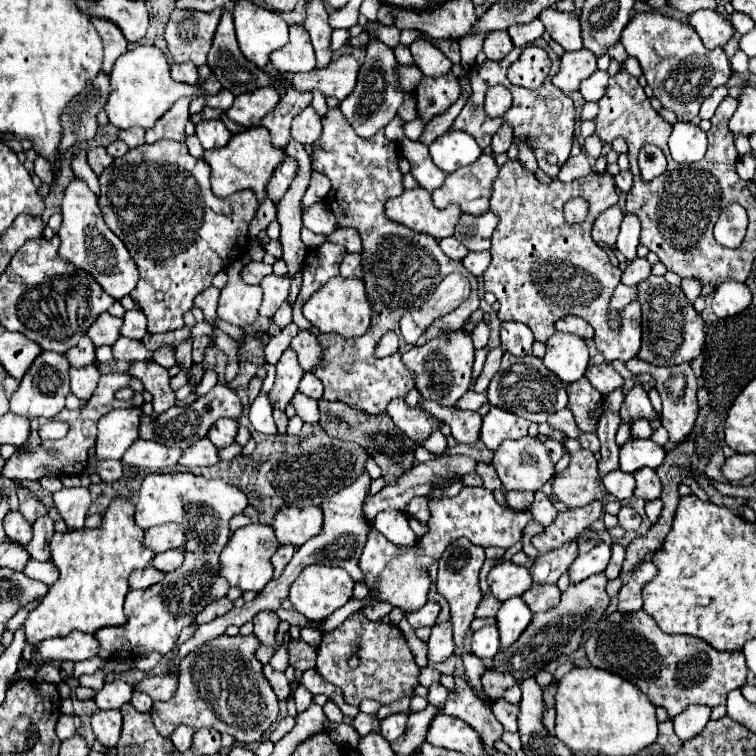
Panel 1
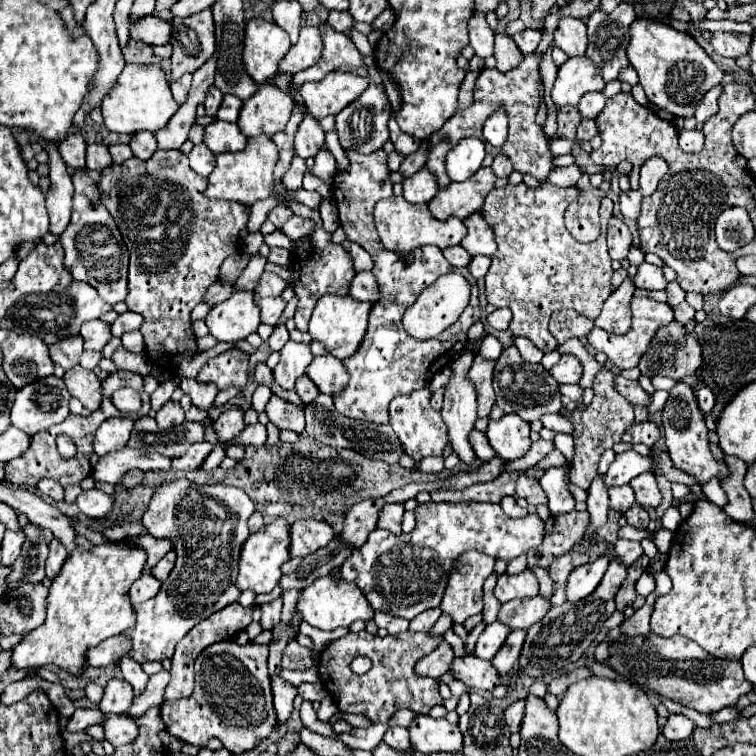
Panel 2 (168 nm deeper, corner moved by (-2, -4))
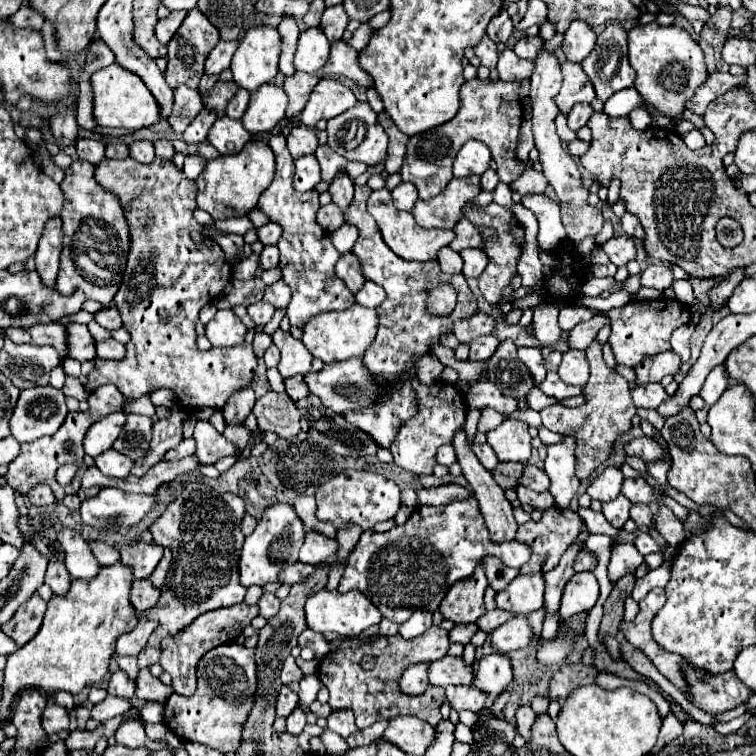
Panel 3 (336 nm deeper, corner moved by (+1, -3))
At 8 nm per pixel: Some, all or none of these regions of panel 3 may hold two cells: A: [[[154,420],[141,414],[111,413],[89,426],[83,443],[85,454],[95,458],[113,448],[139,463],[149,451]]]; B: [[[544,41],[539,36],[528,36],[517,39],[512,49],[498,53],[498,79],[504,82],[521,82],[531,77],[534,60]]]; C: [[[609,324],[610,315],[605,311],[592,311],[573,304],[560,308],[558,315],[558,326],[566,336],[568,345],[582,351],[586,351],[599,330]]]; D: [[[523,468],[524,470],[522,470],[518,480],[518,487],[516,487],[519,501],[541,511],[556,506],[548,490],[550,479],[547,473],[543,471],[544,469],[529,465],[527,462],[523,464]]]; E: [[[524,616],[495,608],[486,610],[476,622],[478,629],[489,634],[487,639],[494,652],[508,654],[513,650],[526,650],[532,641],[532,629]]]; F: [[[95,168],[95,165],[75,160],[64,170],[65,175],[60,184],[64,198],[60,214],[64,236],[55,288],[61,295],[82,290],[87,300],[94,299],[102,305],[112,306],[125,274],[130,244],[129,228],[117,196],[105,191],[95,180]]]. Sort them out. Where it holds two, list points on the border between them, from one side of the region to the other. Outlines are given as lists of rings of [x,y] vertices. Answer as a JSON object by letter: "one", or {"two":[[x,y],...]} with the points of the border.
{"A":{"two":[[126,414],[122,430],[112,447]]},"B":{"two":[[512,48],[522,58],[533,61]]},"C":{"two":[[595,311],[590,318],[579,322],[566,336]]},"D":{"two":[[518,487],[528,487],[538,491],[548,490]]},"E":{"two":[[517,616],[496,626],[489,634]]},"F":"one"}

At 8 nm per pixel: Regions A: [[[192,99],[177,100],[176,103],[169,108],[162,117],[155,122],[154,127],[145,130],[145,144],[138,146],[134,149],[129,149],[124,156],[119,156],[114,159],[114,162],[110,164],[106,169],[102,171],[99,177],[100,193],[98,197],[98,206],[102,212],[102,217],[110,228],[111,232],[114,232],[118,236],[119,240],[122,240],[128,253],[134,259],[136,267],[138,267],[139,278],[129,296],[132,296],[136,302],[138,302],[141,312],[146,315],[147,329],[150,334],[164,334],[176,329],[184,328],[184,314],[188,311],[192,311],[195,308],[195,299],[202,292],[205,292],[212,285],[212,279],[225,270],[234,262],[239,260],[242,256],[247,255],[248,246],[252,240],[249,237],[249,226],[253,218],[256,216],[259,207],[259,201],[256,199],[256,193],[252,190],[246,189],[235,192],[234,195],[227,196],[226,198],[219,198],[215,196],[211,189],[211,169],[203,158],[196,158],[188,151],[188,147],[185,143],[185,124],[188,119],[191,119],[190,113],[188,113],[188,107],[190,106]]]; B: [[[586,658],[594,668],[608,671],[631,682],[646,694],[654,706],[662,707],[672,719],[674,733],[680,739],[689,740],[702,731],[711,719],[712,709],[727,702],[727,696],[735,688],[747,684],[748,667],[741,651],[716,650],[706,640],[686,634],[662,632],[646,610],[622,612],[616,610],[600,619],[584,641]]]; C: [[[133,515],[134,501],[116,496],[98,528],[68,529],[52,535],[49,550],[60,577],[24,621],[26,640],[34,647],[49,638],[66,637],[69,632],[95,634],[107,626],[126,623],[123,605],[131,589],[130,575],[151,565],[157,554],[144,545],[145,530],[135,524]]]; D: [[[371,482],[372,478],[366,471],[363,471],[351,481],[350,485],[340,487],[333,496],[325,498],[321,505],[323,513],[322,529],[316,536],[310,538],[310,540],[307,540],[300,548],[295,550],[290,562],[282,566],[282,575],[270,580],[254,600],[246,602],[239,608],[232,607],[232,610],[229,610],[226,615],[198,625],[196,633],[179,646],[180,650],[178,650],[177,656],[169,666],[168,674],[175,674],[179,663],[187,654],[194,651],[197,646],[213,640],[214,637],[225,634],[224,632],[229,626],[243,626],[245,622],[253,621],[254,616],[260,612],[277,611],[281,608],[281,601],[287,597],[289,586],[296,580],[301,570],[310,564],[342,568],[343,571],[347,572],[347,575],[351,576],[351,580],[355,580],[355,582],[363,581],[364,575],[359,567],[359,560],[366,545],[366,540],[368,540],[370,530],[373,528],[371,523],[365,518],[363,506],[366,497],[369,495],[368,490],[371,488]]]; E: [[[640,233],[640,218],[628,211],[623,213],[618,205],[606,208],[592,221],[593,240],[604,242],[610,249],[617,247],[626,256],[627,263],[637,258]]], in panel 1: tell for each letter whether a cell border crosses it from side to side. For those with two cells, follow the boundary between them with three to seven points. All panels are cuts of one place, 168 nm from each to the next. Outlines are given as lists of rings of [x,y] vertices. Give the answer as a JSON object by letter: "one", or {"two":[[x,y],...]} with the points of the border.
{"A":{"two":[[184,141],[162,139],[145,144]]},"B":{"two":[[711,709],[705,704],[694,703],[670,718]]},"C":"one","D":"one","E":{"two":[[624,213],[619,223],[615,246]]}}

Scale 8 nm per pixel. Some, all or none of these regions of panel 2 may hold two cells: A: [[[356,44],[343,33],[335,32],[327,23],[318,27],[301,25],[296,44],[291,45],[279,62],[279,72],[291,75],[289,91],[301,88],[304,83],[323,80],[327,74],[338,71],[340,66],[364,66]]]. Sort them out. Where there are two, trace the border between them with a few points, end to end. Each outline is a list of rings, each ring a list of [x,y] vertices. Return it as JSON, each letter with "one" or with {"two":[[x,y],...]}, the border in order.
{"A":{"two":[[318,26],[323,44],[319,59],[306,69],[301,69],[291,75]]}}

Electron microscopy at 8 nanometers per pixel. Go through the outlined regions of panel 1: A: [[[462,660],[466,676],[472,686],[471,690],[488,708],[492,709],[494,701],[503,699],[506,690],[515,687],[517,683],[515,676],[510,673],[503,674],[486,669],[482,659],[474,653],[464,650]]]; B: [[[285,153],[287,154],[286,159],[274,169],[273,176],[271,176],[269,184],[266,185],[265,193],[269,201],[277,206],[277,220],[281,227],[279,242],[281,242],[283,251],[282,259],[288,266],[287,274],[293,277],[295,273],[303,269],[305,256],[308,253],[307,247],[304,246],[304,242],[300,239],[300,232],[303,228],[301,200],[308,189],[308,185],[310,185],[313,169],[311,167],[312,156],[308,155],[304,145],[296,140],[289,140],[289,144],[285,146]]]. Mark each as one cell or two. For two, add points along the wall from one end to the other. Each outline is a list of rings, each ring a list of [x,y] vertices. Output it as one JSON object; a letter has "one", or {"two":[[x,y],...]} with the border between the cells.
{"A":{"two":[[486,669],[481,675],[481,686],[493,701]]},"B":{"two":[[287,156],[293,157],[298,166],[289,187],[277,203],[277,207]]}}

